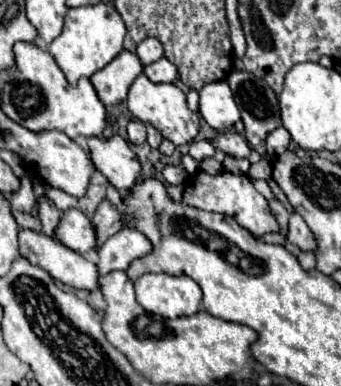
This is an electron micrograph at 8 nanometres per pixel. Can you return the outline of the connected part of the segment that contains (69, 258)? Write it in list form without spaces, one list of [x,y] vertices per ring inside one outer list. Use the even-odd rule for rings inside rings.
[[[22,228],[18,232],[18,244],[20,244],[20,256],[24,256],[28,262],[32,262],[34,266],[40,266],[42,270],[46,270],[54,280],[60,280],[68,286],[74,288],[82,288],[82,290],[94,290],[98,286],[98,270],[96,264],[86,260],[82,254],[76,254],[74,250],[66,248],[64,244],[56,242],[54,238],[48,238],[42,232],[36,230],[26,230]]]

